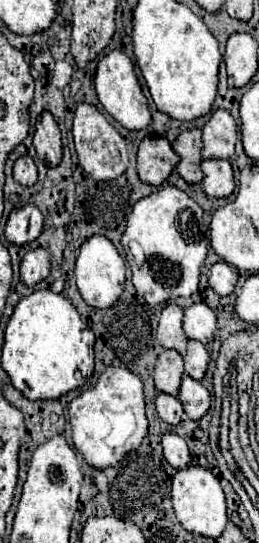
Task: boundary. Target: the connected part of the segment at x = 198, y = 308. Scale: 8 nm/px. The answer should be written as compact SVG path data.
M199 301L185 309L183 331L189 339L197 339L203 345L207 345L215 337L215 329L217 329L217 317L207 303Z

